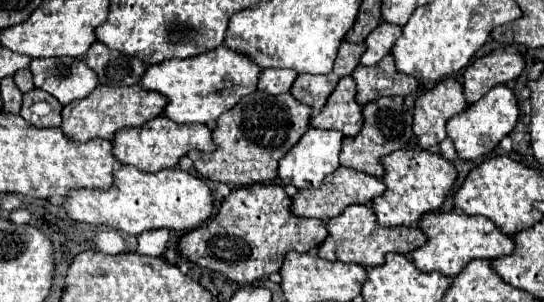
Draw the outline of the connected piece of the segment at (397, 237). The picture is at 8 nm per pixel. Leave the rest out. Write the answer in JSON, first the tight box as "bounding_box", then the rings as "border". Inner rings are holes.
{"bounding_box":[318,204,426,266],"border":[[[352,204],[340,216],[330,218],[326,222],[328,236],[324,242],[318,244],[318,256],[326,260],[340,260],[340,262],[354,262],[360,266],[380,266],[384,264],[384,254],[396,252],[406,254],[426,242],[426,236],[420,228],[414,226],[378,226],[376,216],[368,204]]]}

